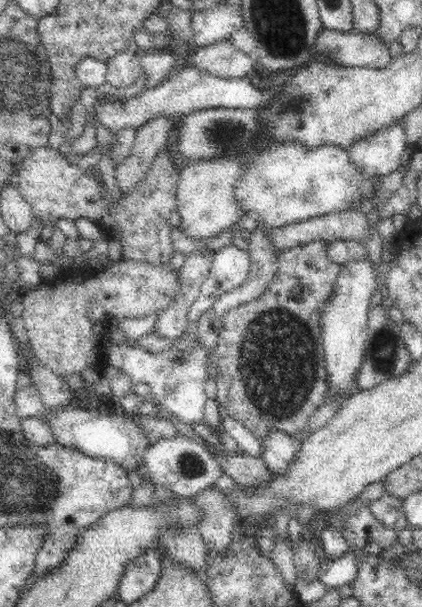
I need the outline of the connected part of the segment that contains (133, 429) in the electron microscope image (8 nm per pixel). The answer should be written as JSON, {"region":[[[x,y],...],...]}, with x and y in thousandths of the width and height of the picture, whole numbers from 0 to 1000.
{"region":[[[201,667],[147,672],[128,689],[116,689],[107,679],[100,685],[104,692],[111,692],[145,733],[178,738],[227,758],[273,761],[308,781],[327,778],[327,771],[341,761],[341,748],[355,727],[336,703],[310,685],[287,679],[265,679],[258,685],[242,685],[227,674],[206,674]]]}

